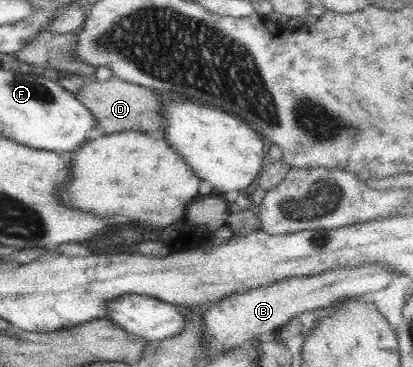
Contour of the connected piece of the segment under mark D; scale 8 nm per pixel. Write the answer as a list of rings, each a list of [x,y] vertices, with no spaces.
[[[112,76],[107,81],[88,82],[81,88],[81,91],[74,95],[94,115],[95,128],[106,135],[122,131],[159,135],[166,128],[160,96],[144,86],[124,82],[120,78]]]

